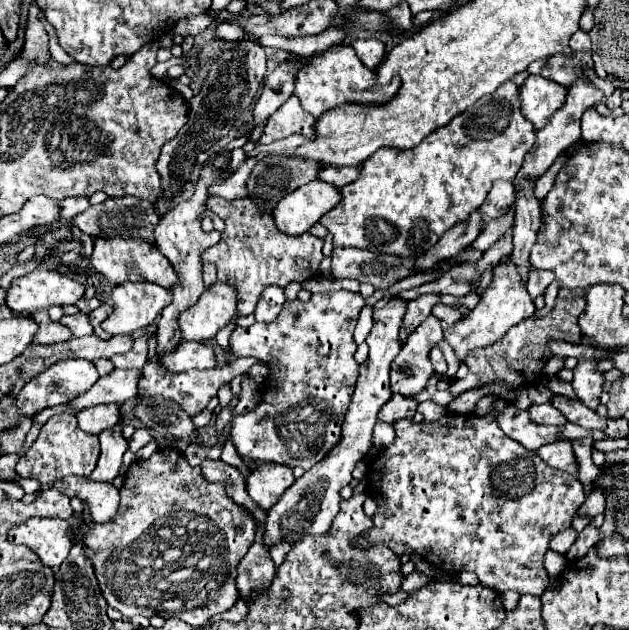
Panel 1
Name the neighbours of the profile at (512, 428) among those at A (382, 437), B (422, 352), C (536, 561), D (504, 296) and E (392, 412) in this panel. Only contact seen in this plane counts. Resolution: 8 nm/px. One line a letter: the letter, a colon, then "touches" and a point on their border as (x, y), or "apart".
A: apart
B: apart
C: touches (510, 437)
D: apart
E: apart

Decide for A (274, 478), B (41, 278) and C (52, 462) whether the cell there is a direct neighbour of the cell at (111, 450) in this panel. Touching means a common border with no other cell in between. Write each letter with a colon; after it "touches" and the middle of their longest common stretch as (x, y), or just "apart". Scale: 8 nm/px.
A: apart
B: apart
C: touches (98, 455)

